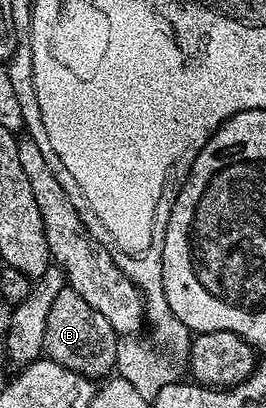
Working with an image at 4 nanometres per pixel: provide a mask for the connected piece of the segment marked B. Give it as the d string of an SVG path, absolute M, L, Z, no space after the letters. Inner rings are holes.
M68 290L61 291L59 297L55 297L45 326L43 353L46 358L72 372L92 379L103 379L116 368L119 342L117 331L107 317L88 305L83 297Z

